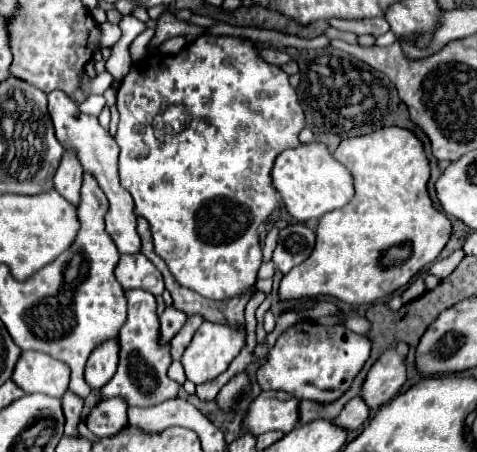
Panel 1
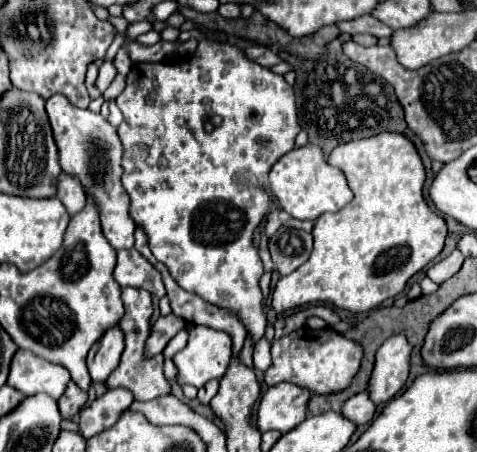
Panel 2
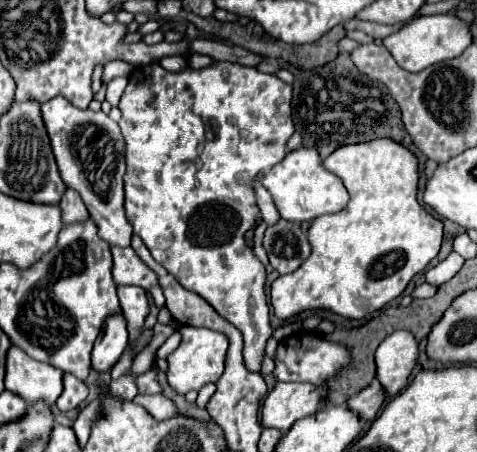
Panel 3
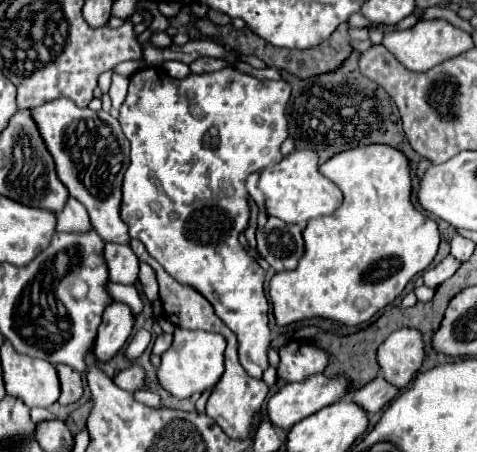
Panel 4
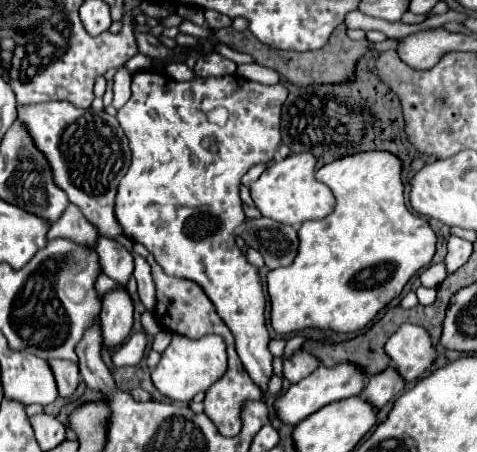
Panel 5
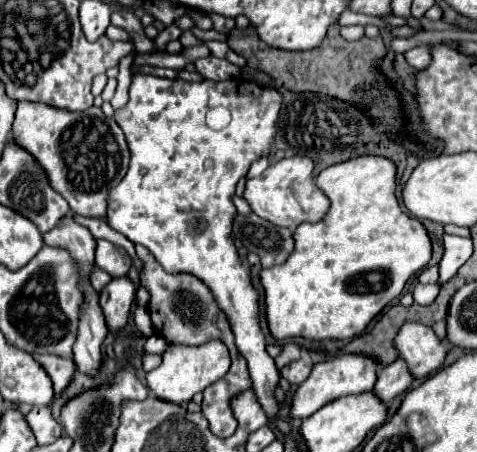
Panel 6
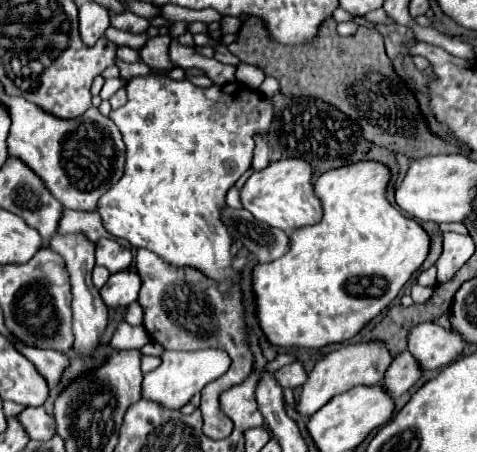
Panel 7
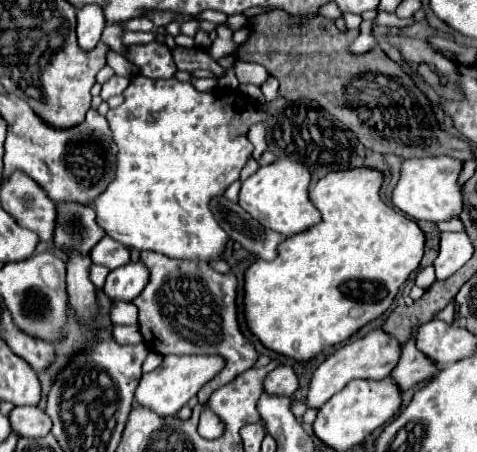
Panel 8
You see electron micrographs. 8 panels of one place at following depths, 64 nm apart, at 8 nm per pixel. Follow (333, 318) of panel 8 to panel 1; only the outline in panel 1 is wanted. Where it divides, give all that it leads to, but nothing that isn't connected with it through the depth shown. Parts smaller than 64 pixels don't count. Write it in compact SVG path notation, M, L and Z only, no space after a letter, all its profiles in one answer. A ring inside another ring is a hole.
M380 128L378 132L372 132L372 134L366 134L366 136L356 136L356 138L348 138L344 140L336 150L334 150L334 160L342 162L354 176L354 198L350 204L346 204L342 210L332 210L328 214L324 214L318 222L318 228L316 228L316 246L314 246L314 252L310 254L308 260L304 260L300 266L292 268L280 282L280 288L278 288L278 296L280 300L314 300L314 298L320 298L320 296L332 296L340 302L346 302L350 306L362 306L362 304L372 304L380 298L386 298L390 294L394 294L396 290L400 290L402 286L406 286L410 282L410 278L426 264L434 262L438 258L438 254L442 252L442 248L446 246L448 238L450 238L450 220L438 212L428 196L428 190L426 190L426 184L428 184L428 178L430 178L430 166L428 166L428 158L424 154L424 148L422 148L422 142L410 132L410 130L404 130L404 128Z

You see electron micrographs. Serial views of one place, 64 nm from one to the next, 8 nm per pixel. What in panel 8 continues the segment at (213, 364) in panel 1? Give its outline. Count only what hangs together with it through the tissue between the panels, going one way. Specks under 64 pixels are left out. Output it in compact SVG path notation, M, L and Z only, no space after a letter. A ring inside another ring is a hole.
M164 356L162 364L156 370L142 374L134 400L136 404L150 408L158 416L176 416L178 410L190 398L194 398L208 380L212 380L220 372L222 366L224 360L220 356Z

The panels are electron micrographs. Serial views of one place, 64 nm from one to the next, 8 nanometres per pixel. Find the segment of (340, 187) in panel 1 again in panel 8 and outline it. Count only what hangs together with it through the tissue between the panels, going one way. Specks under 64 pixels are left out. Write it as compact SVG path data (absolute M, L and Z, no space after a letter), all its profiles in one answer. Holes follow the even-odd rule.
M276 160L268 166L260 166L250 178L242 182L238 204L264 228L282 234L284 238L304 232L320 220L320 212L316 212L314 204L308 198L310 172L292 160Z

